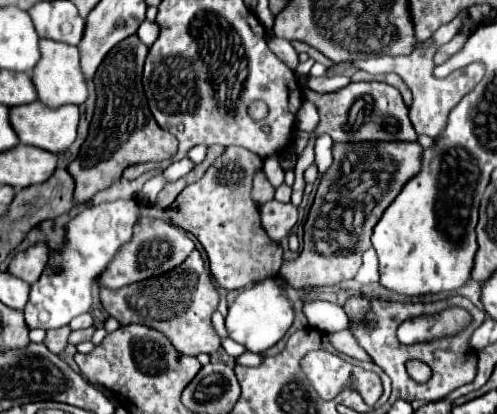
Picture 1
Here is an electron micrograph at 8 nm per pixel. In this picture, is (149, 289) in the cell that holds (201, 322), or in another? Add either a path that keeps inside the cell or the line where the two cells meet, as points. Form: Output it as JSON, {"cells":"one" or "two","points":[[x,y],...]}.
{"cells":"one","points":[[188,317]]}

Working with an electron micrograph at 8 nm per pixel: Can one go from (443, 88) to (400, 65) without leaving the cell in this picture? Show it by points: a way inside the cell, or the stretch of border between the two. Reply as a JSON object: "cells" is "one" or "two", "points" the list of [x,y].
{"cells":"one","points":[[419,81]]}

